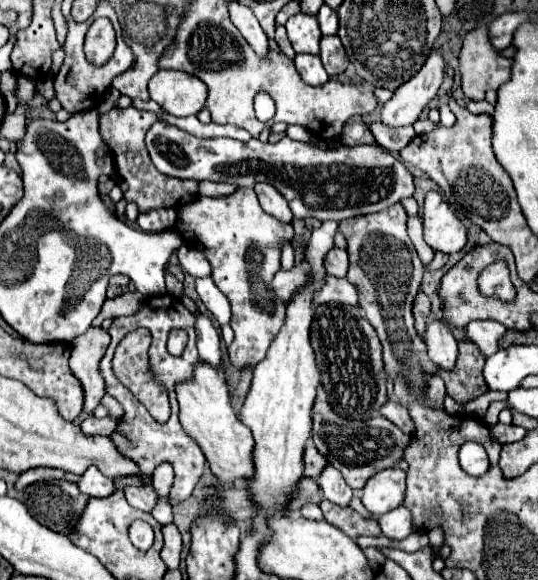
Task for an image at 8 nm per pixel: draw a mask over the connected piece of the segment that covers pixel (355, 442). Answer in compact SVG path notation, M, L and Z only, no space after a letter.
M318 395L314 411L312 411L312 419L314 419L314 445L316 449L328 459L330 465L334 465L346 479L346 483L352 489L362 489L366 479L370 479L370 475L394 467L394 463L398 459L402 459L402 451L410 441L410 435L402 433L392 421L388 421L382 415L376 415L372 419L366 421L356 421L356 419L346 419L342 415L338 415L336 411L332 411L330 403Z

